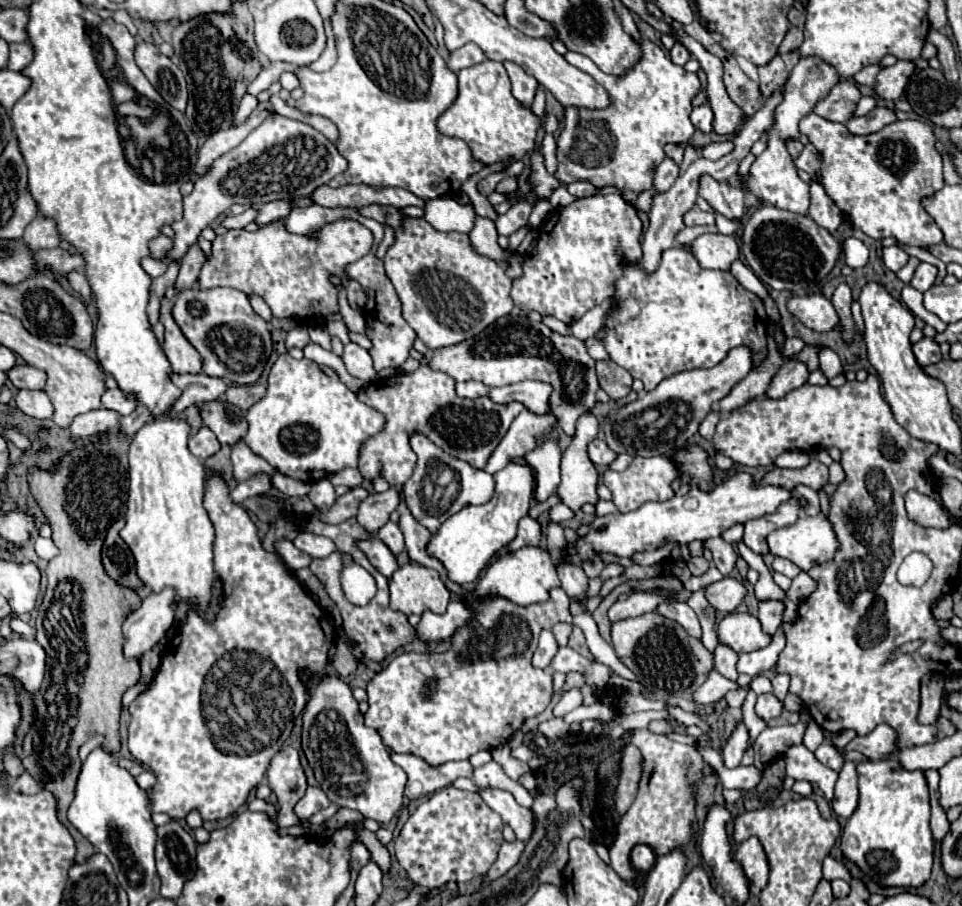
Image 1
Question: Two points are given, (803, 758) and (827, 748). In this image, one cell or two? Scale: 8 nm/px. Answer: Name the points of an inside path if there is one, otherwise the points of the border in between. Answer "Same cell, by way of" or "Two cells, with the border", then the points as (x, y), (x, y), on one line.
Two cells, with the border (814, 752), (816, 760), (821, 761), (823, 765), (827, 765), (827, 767), (831, 767), (831, 769), (834, 769), (836, 772), (838, 772)

